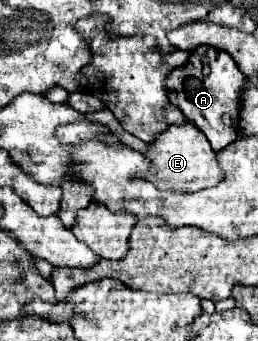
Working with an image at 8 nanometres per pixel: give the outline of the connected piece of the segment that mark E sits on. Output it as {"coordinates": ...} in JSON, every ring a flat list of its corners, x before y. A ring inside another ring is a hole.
{"coordinates":[[184,121,182,125,170,125,162,135,156,137,154,143,148,145,144,155,156,165,154,171,150,173,150,181,154,181,160,189,174,189,188,193,214,187,224,179,216,153,212,153,212,147,202,135,202,131,190,121]]}

